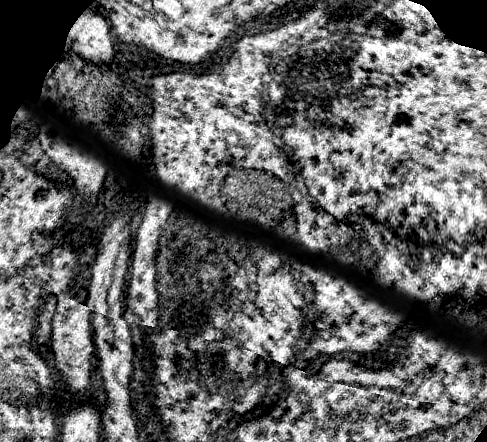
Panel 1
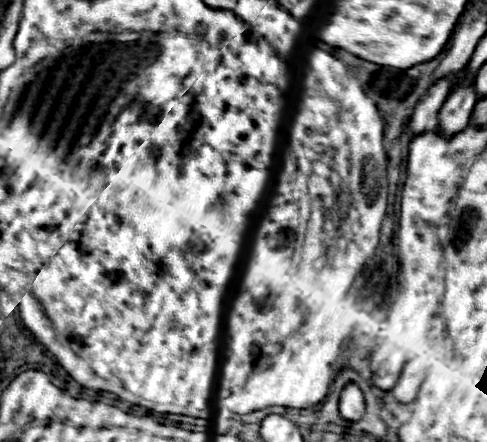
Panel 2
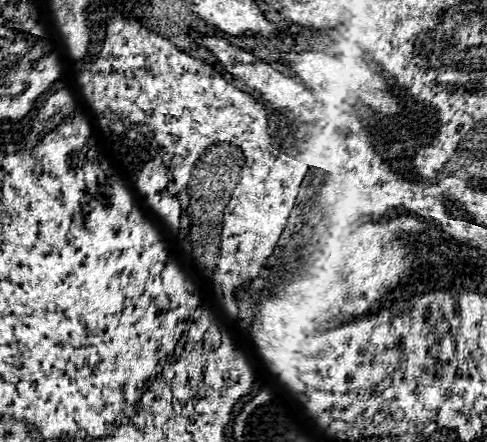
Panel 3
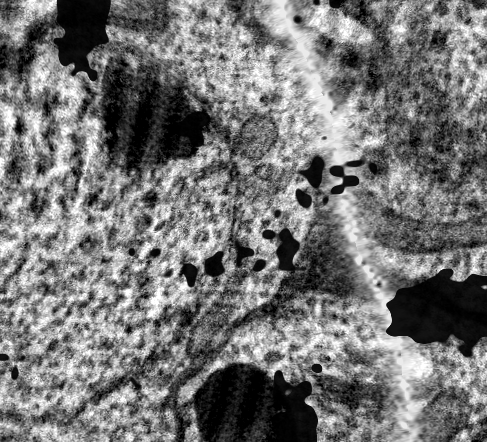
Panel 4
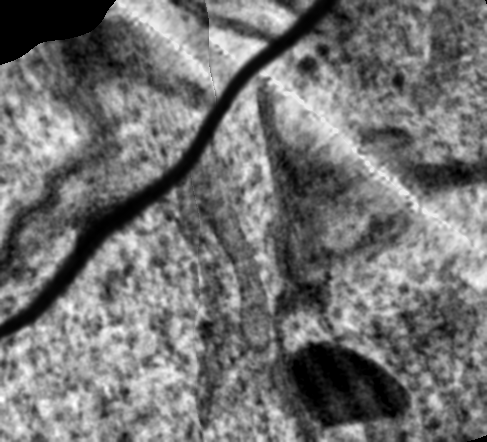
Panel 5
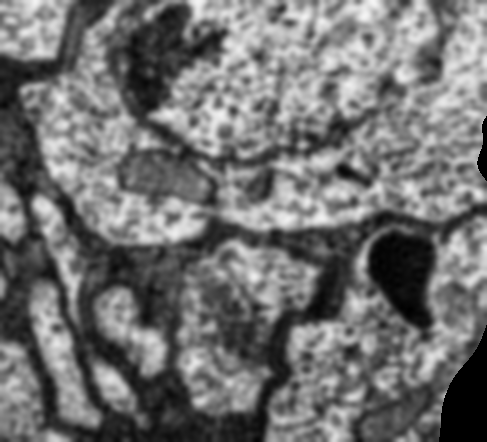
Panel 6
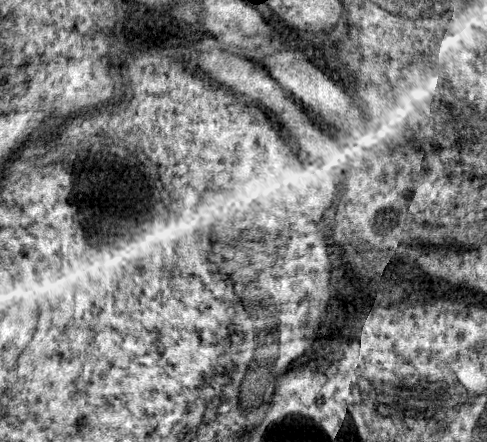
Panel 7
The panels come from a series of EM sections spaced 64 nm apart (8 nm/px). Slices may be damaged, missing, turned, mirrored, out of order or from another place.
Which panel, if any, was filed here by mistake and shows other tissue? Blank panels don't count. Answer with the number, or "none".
2

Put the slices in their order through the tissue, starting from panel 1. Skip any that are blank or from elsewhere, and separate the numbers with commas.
1, 6, 3, 5, 7, 4

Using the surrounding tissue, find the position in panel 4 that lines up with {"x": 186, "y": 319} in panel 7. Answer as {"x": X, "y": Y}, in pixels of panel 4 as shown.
{"x": 181, "y": 248}

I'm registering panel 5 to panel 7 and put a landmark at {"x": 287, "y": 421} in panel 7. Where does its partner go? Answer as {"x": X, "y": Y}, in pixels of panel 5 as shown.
{"x": 302, "y": 351}

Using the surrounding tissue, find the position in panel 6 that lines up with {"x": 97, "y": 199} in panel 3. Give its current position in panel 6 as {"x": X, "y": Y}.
{"x": 207, "y": 44}

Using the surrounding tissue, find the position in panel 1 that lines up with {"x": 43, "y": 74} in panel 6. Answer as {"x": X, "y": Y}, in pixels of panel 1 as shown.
{"x": 177, "y": 66}

